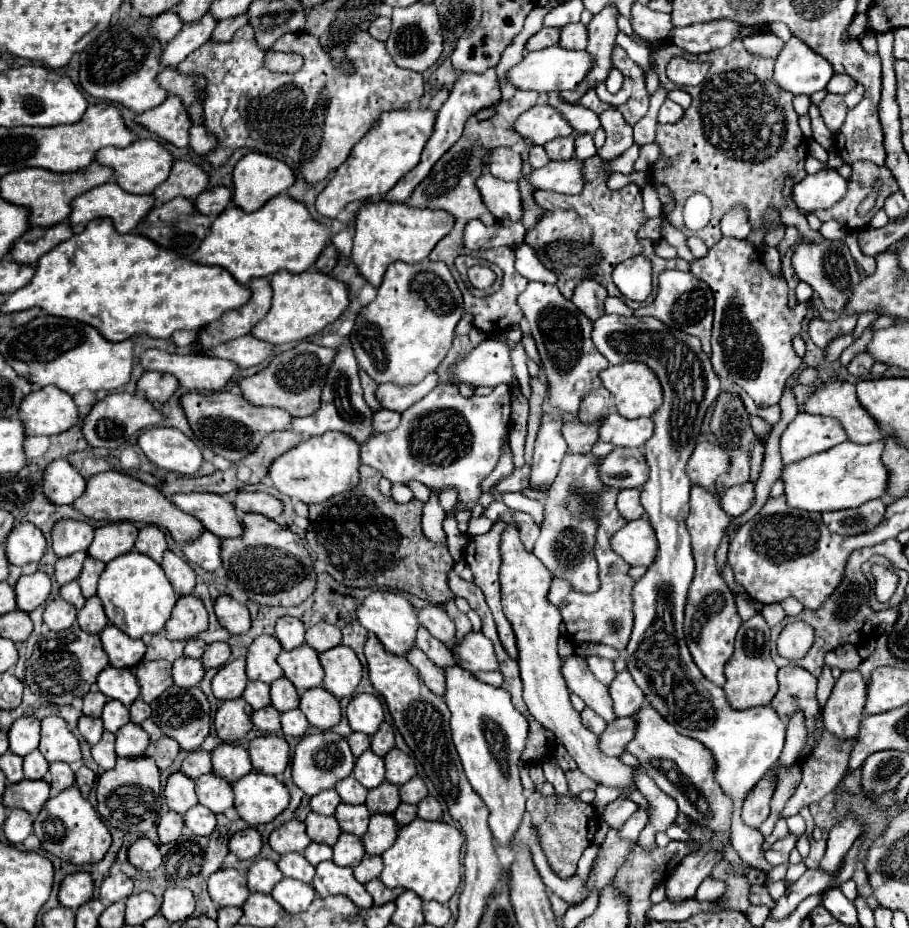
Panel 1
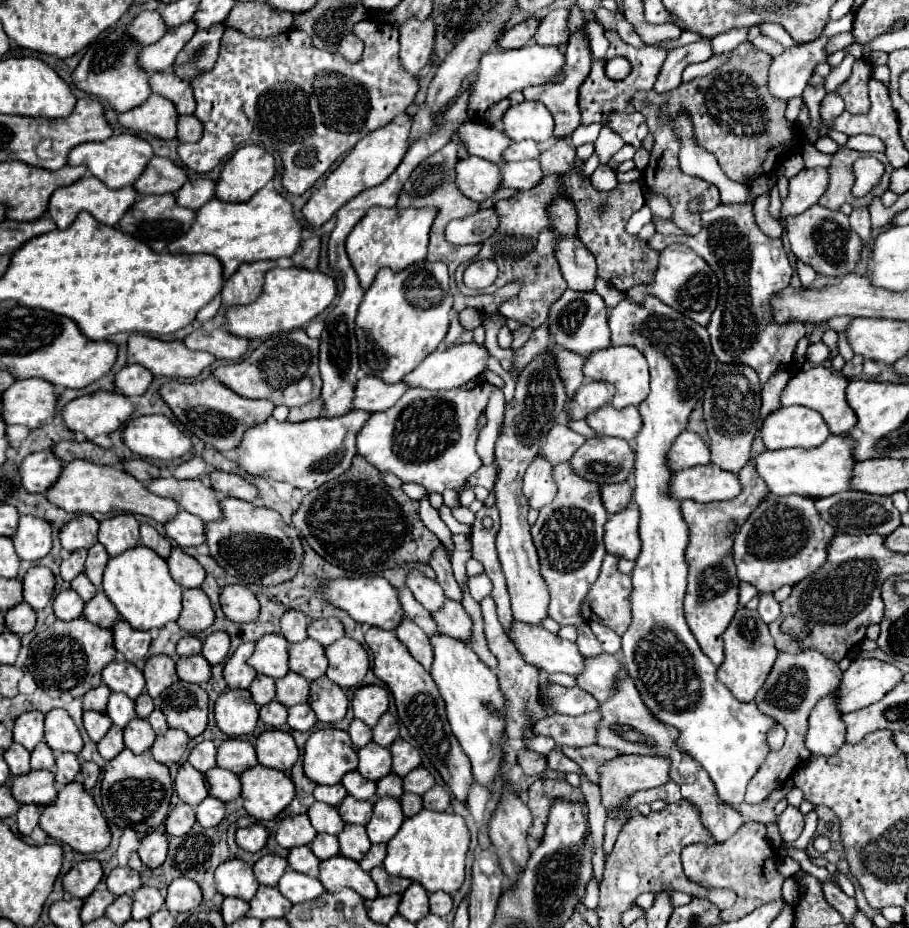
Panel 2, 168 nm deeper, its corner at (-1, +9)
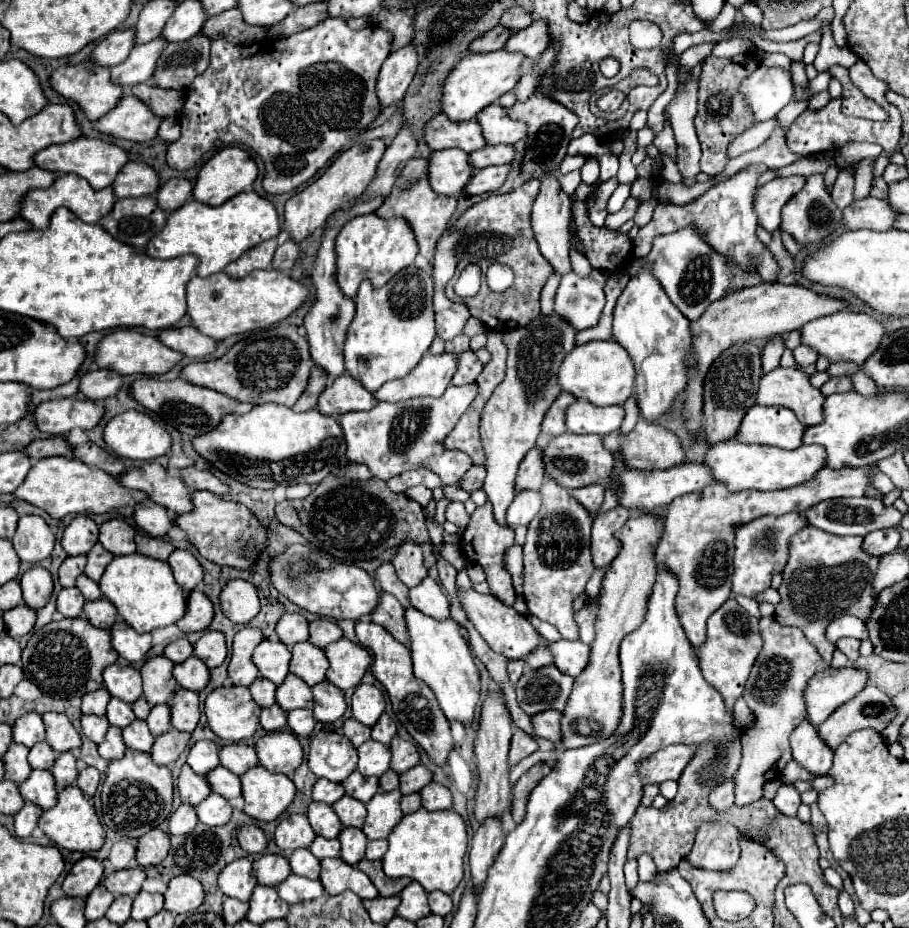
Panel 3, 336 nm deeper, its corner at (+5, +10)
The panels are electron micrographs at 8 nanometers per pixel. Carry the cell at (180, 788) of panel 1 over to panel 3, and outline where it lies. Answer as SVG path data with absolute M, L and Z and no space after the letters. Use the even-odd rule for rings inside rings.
M183 765L183 771L177 779L177 789L183 803L197 807L197 803L205 801L211 795L211 787L205 777L197 775L189 765Z

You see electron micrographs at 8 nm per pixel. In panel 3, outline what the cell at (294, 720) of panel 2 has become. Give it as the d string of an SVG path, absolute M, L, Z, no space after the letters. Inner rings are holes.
M293 709L287 713L287 719L289 719L291 731L301 737L309 737L315 729L315 723L317 723L311 709Z

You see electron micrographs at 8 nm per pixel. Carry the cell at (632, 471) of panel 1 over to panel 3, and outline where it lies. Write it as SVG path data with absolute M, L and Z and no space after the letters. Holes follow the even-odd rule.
M563 433L559 437L553 437L543 447L543 457L545 457L545 477L553 479L557 485L567 489L577 489L593 485L597 481L607 481L615 463L615 457L603 447L601 435Z

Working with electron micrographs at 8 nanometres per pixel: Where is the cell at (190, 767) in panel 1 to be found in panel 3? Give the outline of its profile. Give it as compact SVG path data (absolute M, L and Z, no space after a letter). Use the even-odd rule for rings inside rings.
M197 741L187 757L191 769L199 775L207 775L219 765L219 747L213 741Z

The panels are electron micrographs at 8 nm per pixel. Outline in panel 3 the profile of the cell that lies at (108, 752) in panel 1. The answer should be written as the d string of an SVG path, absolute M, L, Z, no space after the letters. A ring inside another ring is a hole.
M109 727L105 741L99 745L99 755L107 761L113 761L113 759L123 757L125 751L127 751L127 745L123 743L121 729L119 727Z

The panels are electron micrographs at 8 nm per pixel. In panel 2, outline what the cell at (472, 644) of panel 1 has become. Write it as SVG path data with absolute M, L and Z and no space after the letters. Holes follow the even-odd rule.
M445 600L445 606L433 614L437 622L439 634L447 634L455 640L463 640L465 644L471 644L473 638L473 620L471 616L463 610L459 602Z

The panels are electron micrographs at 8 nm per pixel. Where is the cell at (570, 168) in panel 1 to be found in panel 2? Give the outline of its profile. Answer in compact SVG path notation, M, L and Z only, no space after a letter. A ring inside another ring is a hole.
M523 160L523 162L507 162L501 166L503 186L515 190L527 190L543 180L543 168L539 160Z

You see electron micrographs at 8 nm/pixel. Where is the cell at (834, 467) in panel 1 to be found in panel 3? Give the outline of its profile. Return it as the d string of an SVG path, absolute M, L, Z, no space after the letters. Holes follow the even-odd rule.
M735 439L709 445L703 463L713 471L713 479L723 483L729 491L757 489L757 491L773 491L801 485L815 477L815 473L825 463L825 451L819 445L801 445L793 451L777 449L777 447L761 447L761 445L745 445Z

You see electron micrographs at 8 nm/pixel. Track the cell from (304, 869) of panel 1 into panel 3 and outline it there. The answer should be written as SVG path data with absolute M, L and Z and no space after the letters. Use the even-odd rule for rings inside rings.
M309 849L293 851L289 857L289 863L291 863L291 871L295 875L301 875L307 879L319 879L319 873L321 873L319 859Z

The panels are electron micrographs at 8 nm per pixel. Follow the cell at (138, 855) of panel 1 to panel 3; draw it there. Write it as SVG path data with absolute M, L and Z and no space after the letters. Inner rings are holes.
M153 829L149 833L145 833L139 843L137 843L137 861L141 867L149 867L149 865L159 865L165 855L169 853L169 835L163 833L161 829Z

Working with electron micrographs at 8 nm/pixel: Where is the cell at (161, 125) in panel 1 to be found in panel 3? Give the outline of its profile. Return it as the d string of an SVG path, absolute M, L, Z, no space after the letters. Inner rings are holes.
M125 93L117 107L95 121L95 129L117 139L145 143L157 137L159 121L161 119L157 119L157 115L153 115L145 103L141 103L135 95Z

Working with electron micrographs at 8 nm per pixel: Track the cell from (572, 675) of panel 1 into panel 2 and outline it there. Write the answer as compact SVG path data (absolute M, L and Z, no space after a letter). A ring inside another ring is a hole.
M513 622L509 638L515 642L525 662L543 672L565 672L573 678L583 672L583 656L579 648L575 648L575 642L563 640L541 626Z

